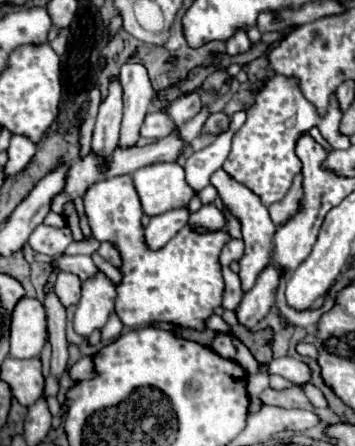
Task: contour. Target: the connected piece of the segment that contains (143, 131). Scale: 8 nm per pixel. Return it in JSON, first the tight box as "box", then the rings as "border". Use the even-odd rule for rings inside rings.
{"box":[140,111,174,139],"border":[[[150,111],[140,127],[140,135],[142,137],[150,137],[150,139],[160,139],[170,135],[174,129],[172,121],[168,121],[168,117],[164,117],[162,111]]]}

